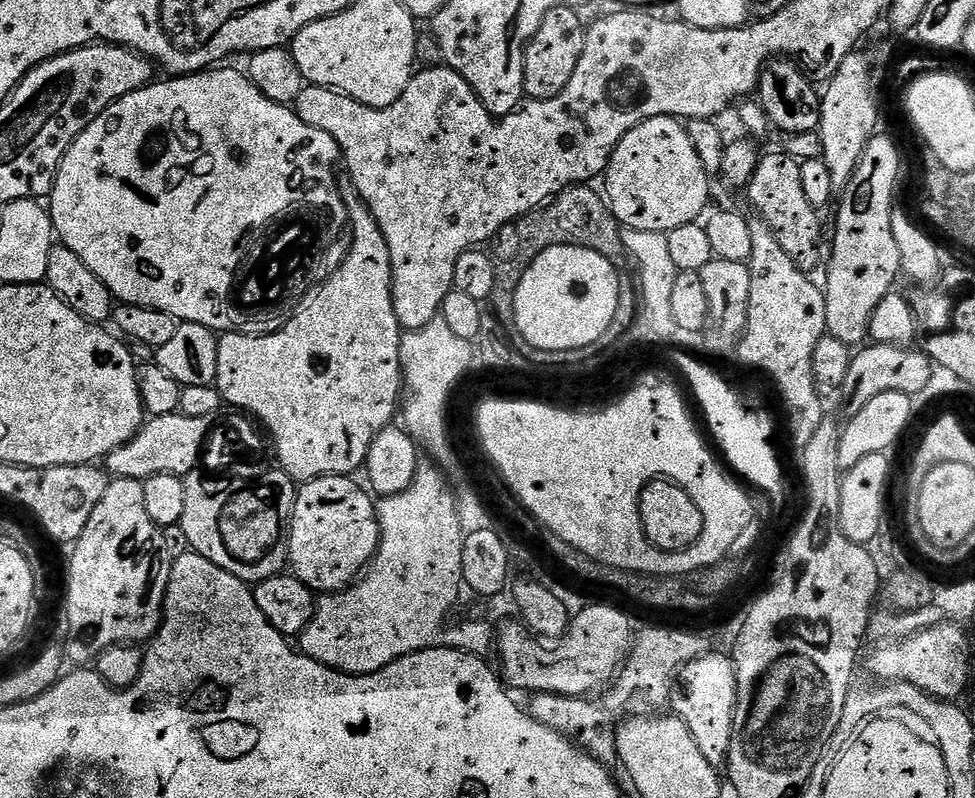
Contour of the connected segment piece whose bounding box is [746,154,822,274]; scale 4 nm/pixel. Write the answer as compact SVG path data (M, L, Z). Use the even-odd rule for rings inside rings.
M779 154L780 156L761 155L760 164L756 167L756 172L752 176L746 189L748 200L752 203L751 211L760 219L766 222L766 226L774 234L774 238L778 238L782 250L786 250L787 256L792 259L794 266L798 266L798 270L812 274L815 268L822 264L822 256L820 260L820 216L821 213L814 206L810 206L810 202L806 198L806 193L802 191L802 170L800 169L801 161L787 154Z

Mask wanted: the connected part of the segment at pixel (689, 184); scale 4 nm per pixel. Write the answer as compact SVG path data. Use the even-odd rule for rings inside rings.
M659 116L634 126L634 130L630 130L626 138L618 142L602 180L602 192L608 208L621 228L667 234L678 230L678 226L695 224L705 215L704 207L708 204L708 180L710 174L702 166L702 158L698 158L694 142L690 142L687 127L675 116Z

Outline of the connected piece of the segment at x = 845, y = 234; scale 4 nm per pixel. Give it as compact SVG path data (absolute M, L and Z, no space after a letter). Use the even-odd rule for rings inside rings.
M877 134L866 146L850 182L839 193L835 205L832 257L829 260L827 257L828 277L822 280L822 287L827 335L849 346L863 345L869 339L870 318L874 318L874 310L878 310L878 304L886 294L894 291L896 279L902 276L892 229L892 195L899 180L900 152L890 137Z

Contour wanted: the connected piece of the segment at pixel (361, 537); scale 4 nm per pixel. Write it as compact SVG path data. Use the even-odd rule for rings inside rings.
M323 476L317 480L305 480L299 485L296 505L292 508L292 523L288 526L286 551L291 575L297 576L313 593L343 592L345 588L356 583L376 556L380 545L380 523L376 517L378 504L354 481L352 476Z

